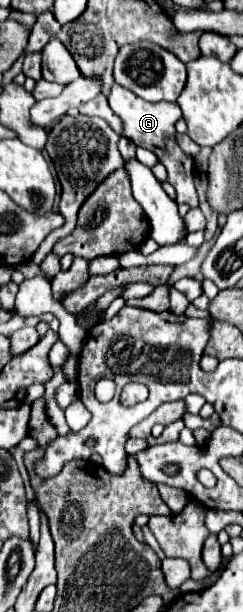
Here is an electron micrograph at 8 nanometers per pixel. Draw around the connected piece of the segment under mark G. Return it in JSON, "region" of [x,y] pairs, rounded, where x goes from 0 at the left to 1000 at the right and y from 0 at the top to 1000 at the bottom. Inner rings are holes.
{"region":[[[494,139],[461,142],[444,168],[453,168],[461,181],[502,194],[502,221],[519,227],[535,227],[551,237],[576,237],[576,240],[617,243],[626,250],[642,250],[650,263],[683,273],[691,299],[733,315],[724,332],[774,332],[782,338],[815,338],[815,315],[807,315],[807,306],[798,306],[798,289],[807,289],[798,260],[782,253],[765,253],[724,234],[716,204],[749,191],[749,181],[741,181],[733,168],[683,168],[683,165],[609,168],[609,165],[543,155],[543,149],[527,149]]]}

